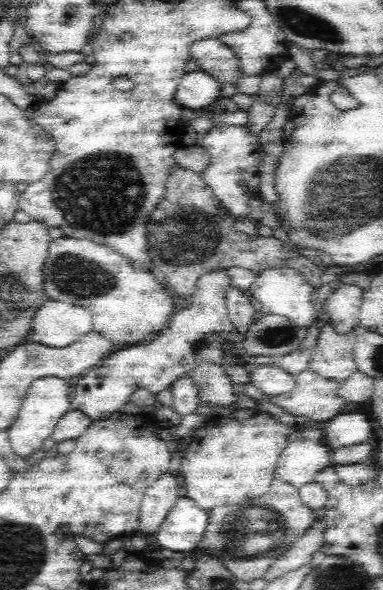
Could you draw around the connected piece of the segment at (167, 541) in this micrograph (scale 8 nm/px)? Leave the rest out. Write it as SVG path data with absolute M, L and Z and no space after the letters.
M178 497L155 534L162 549L188 554L200 542L208 522L208 512L192 499Z

